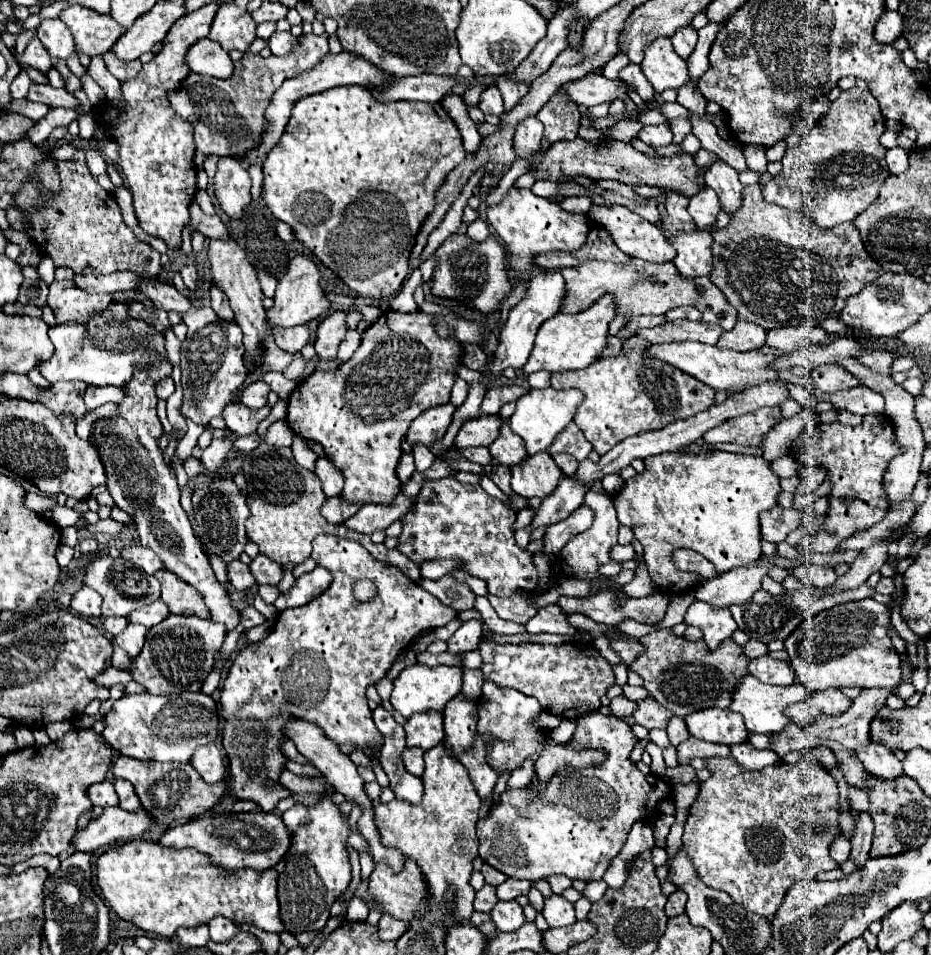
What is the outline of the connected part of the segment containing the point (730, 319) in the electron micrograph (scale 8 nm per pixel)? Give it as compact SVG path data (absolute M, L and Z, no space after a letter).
M630 259L628 263L604 263L604 261L586 261L582 263L578 269L562 269L564 279L566 279L566 297L562 303L562 311L564 313L576 313L576 311L584 311L588 309L598 297L602 297L604 293L612 293L618 301L618 313L620 315L664 315L670 309L682 307L682 305L692 305L698 311L702 311L702 321L706 323L714 323L718 327L722 327L724 331L732 329L736 323L736 309L728 303L726 295L712 285L712 281L708 277L694 277L694 281L686 281L686 277L678 277L674 263L650 263L650 261L642 261L642 259Z

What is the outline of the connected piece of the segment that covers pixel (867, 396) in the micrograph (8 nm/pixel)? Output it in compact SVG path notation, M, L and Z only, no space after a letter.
M854 387L854 389L846 389L846 391L838 391L830 397L832 405L838 409L846 409L858 415L868 415L868 413L884 413L884 397L866 387Z

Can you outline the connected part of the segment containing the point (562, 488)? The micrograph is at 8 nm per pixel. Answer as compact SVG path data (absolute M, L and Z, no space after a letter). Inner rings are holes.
M564 475L556 491L542 501L540 509L532 519L532 527L554 525L566 519L574 509L578 509L584 503L584 495L586 489L582 489L582 481L574 481L574 475Z

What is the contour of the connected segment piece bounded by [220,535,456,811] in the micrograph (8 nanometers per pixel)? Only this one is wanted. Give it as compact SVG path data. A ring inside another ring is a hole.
M318 535L312 541L312 559L316 565L330 571L330 587L310 603L278 613L276 625L266 639L244 645L228 669L220 695L220 709L224 717L222 745L230 761L230 789L238 799L256 801L262 811L274 811L280 799L290 797L290 793L278 783L280 769L286 761L278 749L278 741L284 737L280 729L288 719L308 719L320 725L338 745L352 743L358 751L374 751L372 755L380 765L382 733L378 733L378 727L374 725L372 709L366 701L366 689L376 685L386 675L394 659L426 627L442 627L456 617L454 609L442 605L434 595L426 593L426 589L408 579L398 567L374 559L356 541L334 535ZM360 579L370 579L376 585L376 595L370 601L358 601L354 597L354 583ZM320 679L330 679L324 697L320 697Z

